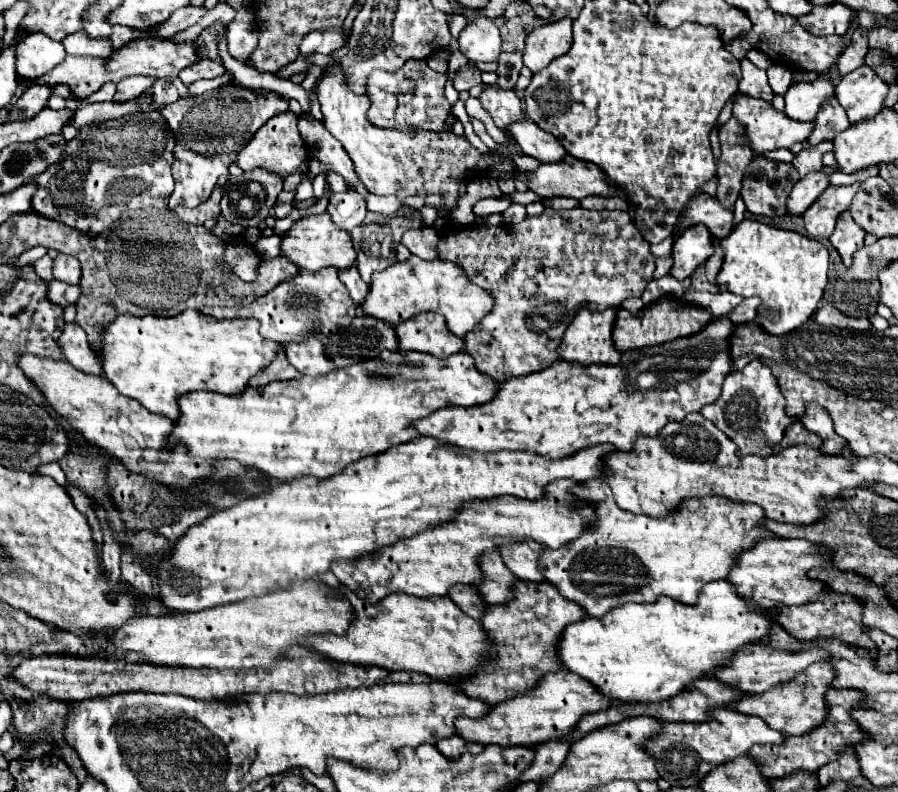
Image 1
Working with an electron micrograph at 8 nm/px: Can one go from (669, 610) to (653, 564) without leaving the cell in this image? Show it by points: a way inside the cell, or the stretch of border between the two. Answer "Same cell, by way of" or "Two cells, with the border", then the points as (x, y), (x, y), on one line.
Two cells, with the border (625, 604), (651, 604), (655, 602), (657, 597), (667, 596), (681, 603), (694, 605), (697, 602), (699, 591), (703, 587)

